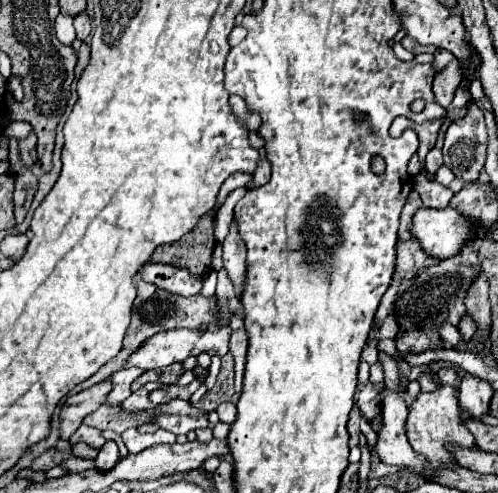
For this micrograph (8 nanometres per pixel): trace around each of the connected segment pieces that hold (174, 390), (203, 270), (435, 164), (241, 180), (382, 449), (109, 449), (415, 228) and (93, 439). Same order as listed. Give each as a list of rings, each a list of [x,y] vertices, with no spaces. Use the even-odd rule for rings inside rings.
[[[194,379],[190,385],[186,387],[178,387],[178,385],[168,385],[164,389],[152,391],[150,393],[150,401],[172,401],[172,399],[184,399],[190,401],[190,397],[194,395],[194,391],[200,387],[200,383]]]
[[[206,213],[198,227],[184,235],[180,241],[170,245],[160,245],[152,259],[154,263],[170,263],[174,267],[188,269],[194,277],[204,277],[210,273],[210,255],[212,247],[216,245],[214,239],[214,213]]]
[[[430,149],[426,155],[426,177],[432,181],[434,179],[434,171],[438,171],[438,167],[442,167],[442,151],[440,149]]]
[[[234,173],[224,185],[222,185],[222,189],[220,189],[220,193],[218,193],[218,205],[222,205],[222,201],[228,197],[228,193],[232,191],[232,189],[236,189],[236,187],[244,187],[248,181],[252,181],[252,175],[248,175],[248,173]]]
[[[378,351],[378,361],[384,367],[384,377],[386,377],[388,393],[386,393],[386,399],[384,399],[384,405],[382,405],[382,423],[380,423],[380,429],[376,431],[378,441],[370,449],[370,453],[376,453],[378,459],[382,463],[386,463],[386,465],[408,469],[410,473],[416,473],[416,475],[422,477],[422,457],[418,457],[418,453],[414,453],[414,449],[410,447],[408,437],[406,437],[406,429],[404,429],[404,423],[406,423],[406,417],[408,417],[408,405],[404,401],[404,393],[400,393],[396,389],[396,385],[398,385],[398,367],[396,367],[396,361],[388,353],[384,353],[384,351]]]
[[[108,441],[108,443],[100,449],[98,457],[94,459],[94,467],[104,473],[106,469],[112,469],[112,467],[116,465],[116,461],[118,461],[118,447],[116,447],[114,441]]]
[[[418,209],[412,223],[412,235],[432,257],[448,259],[468,241],[480,237],[480,227],[456,209]]]
[[[80,425],[78,427],[78,431],[70,437],[70,445],[76,445],[76,443],[80,443],[80,441],[84,441],[84,443],[88,443],[90,447],[96,447],[96,449],[100,449],[104,443],[106,443],[106,439],[102,437],[102,433],[96,429],[96,427],[88,427],[88,425]]]

